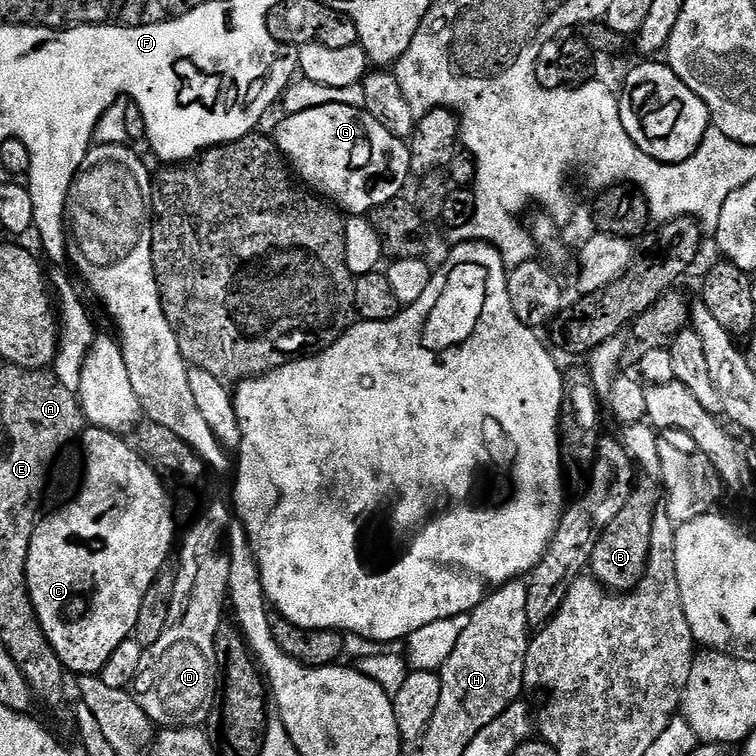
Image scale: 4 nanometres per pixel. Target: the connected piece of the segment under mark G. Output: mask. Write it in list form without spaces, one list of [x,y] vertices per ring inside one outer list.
[[[327,104],[283,118],[274,131],[274,139],[291,171],[313,193],[327,198],[345,213],[371,214],[378,206],[399,197],[408,184],[408,176],[413,175],[409,141],[386,130],[364,108]]]

